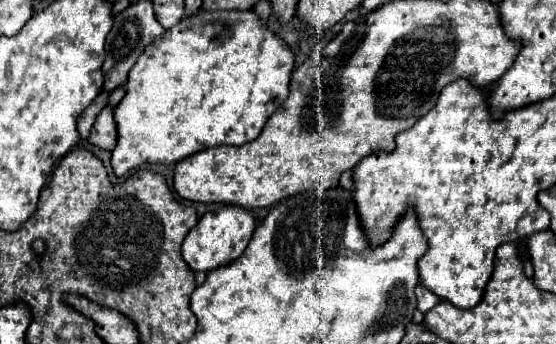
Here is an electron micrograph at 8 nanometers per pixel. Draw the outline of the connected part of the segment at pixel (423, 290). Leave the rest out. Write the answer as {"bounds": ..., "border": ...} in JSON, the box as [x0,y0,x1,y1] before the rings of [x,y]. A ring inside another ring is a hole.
{"bounds":[416,284,440,314],"border":[[[418,284],[416,286],[416,296],[418,296],[418,310],[424,312],[424,314],[428,310],[432,310],[440,302],[440,298],[436,294],[432,294],[424,284]]]}

